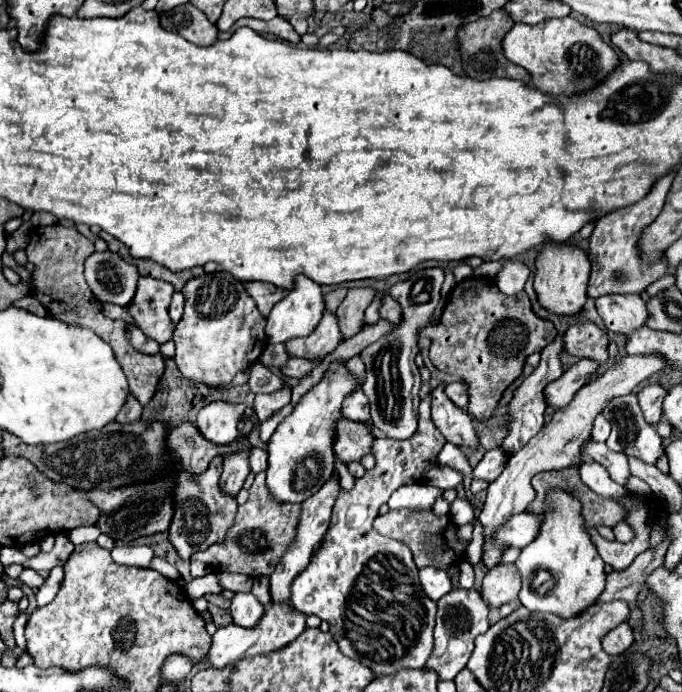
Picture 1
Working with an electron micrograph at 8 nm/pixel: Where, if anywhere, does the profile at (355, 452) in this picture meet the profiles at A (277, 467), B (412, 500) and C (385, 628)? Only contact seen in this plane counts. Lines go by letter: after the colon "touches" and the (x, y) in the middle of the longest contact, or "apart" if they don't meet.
A: touches (335, 439)
B: apart
C: touches (371, 446)

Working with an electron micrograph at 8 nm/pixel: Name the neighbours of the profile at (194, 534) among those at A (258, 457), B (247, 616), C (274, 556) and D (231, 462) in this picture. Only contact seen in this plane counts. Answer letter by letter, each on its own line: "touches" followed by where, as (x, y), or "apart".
A: apart
B: apart
C: touches (218, 543)
D: touches (219, 481)

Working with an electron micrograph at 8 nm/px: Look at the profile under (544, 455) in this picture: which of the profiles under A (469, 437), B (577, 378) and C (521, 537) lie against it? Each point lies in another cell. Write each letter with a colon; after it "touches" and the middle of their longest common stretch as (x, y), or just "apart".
A: apart
B: touches (573, 397)
C: touches (500, 528)

